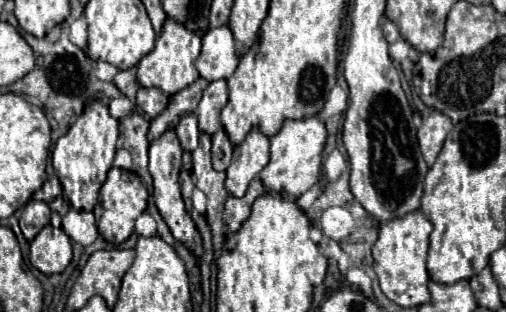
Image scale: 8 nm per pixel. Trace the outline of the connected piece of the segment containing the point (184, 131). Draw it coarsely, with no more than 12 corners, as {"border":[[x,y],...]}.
{"border":[[194,114],[184,116],[176,126],[182,150],[198,146],[198,124]]}

